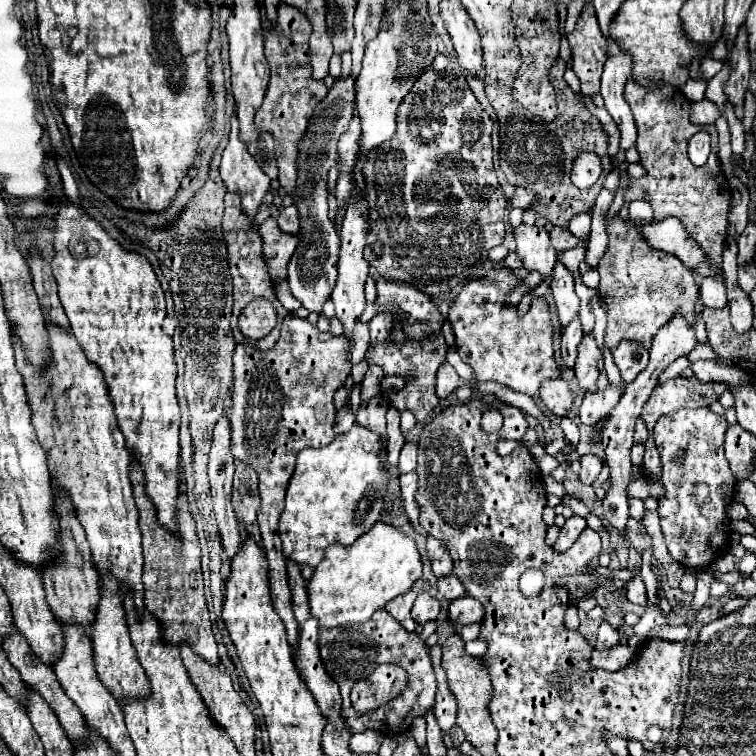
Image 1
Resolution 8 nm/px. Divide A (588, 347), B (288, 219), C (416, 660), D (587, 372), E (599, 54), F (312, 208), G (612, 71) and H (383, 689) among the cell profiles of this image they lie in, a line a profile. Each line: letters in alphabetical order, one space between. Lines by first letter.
A D
B
C
E
F
G
H

